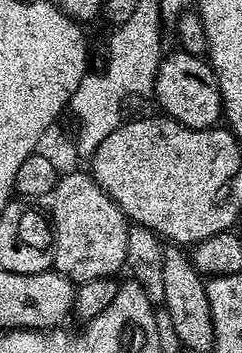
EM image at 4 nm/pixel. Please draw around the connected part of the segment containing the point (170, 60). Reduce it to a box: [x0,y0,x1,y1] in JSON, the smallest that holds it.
[154,51,224,129]

